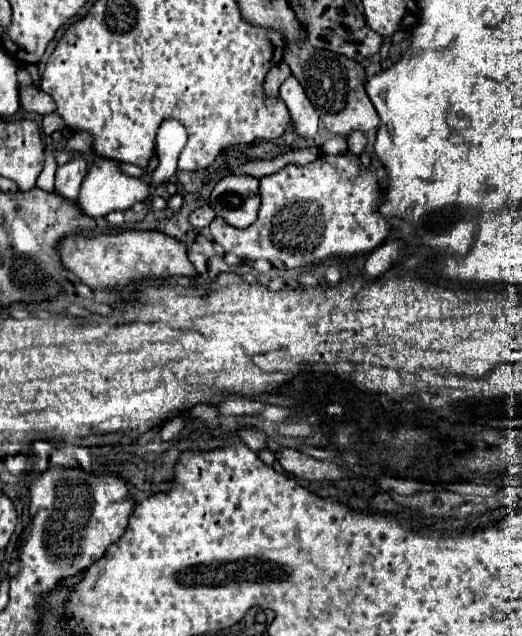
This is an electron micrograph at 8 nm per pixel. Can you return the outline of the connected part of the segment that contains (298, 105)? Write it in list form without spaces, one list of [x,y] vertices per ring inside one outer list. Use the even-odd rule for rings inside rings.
[[[292,75],[280,87],[280,99],[286,103],[296,135],[302,139],[312,139],[318,131],[318,113],[306,97],[300,81]]]

